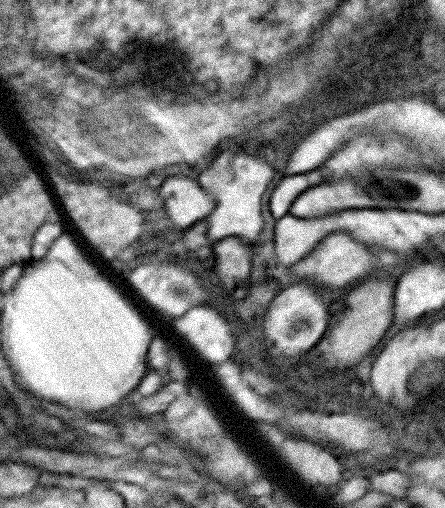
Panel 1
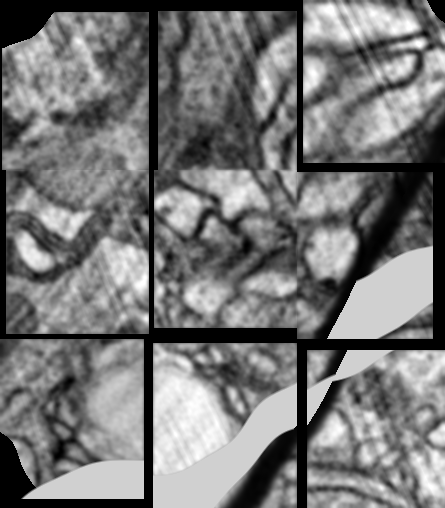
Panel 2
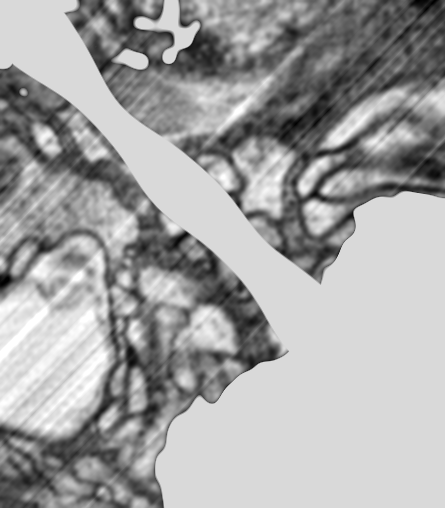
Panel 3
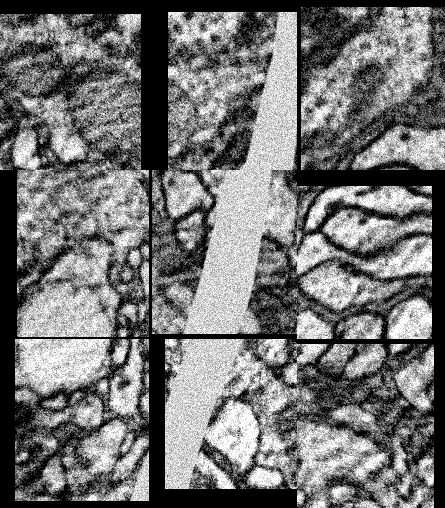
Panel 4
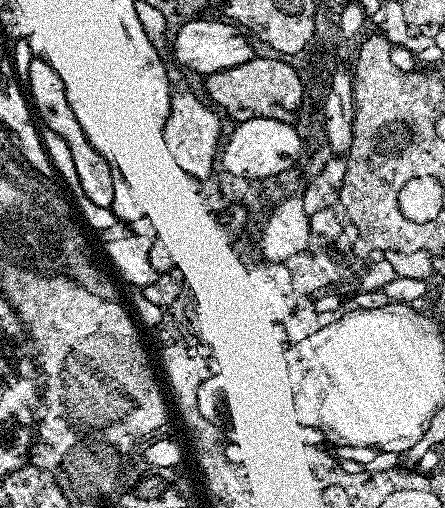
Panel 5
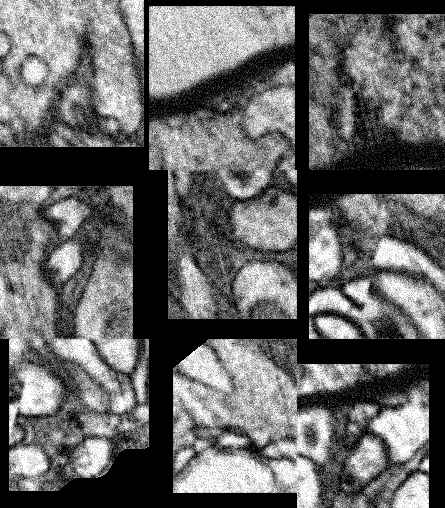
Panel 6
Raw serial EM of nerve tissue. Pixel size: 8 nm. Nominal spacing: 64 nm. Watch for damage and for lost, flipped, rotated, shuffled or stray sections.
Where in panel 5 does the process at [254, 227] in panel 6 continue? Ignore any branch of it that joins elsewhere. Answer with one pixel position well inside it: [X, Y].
[256, 87]

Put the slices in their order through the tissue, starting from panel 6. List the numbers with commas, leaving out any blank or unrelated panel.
6, 1, 3, 5, 2, 4

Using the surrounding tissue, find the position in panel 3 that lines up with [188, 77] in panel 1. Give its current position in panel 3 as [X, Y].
[213, 58]

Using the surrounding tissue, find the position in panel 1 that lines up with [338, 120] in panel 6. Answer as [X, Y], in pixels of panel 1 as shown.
[88, 83]

